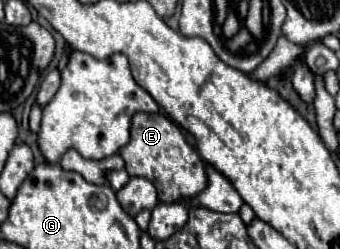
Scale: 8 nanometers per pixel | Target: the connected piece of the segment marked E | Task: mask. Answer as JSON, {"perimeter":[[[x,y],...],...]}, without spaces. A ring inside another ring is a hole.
{"perimeter":[[[136,113],[130,125],[130,141],[118,153],[126,161],[130,177],[144,177],[156,183],[158,199],[164,203],[174,203],[178,199],[190,201],[208,183],[202,157],[186,143],[180,127],[162,113]]]}

